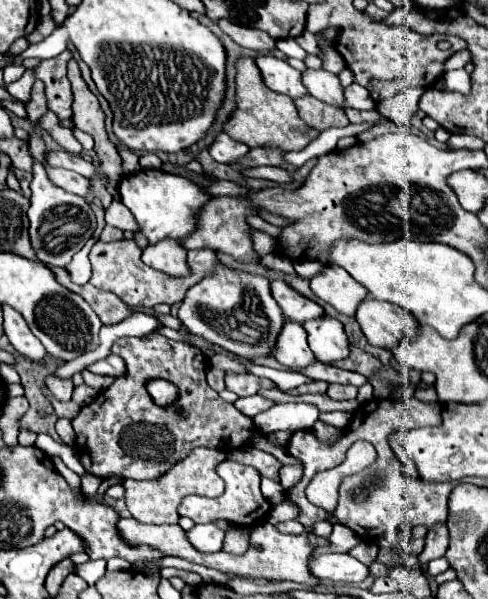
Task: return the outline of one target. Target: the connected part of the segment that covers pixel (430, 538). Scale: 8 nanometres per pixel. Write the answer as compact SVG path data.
M437 525L437 527L429 529L429 533L425 537L425 549L417 557L419 565L427 565L431 559L437 559L437 557L445 555L447 543L449 543L449 533L447 533L445 525Z

